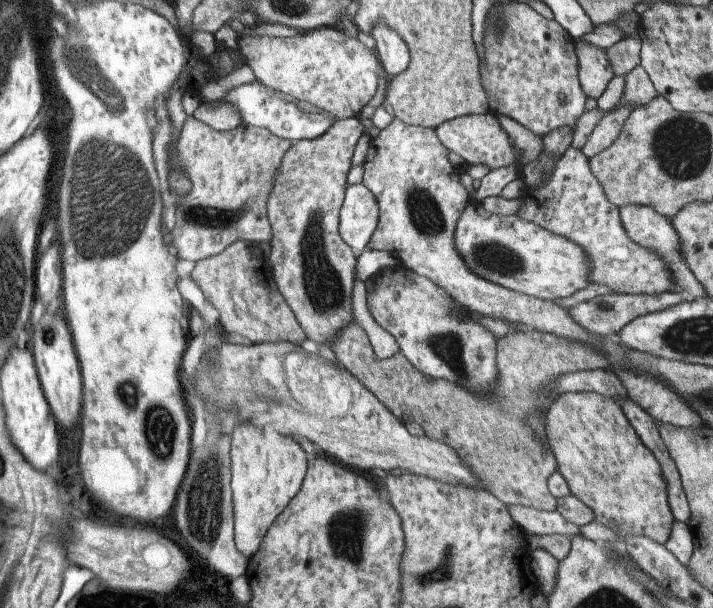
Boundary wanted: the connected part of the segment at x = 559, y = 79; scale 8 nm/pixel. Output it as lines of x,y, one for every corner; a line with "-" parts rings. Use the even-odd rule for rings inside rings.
509,1
507,4
499,4
495,6
491,12
487,13
485,30
483,31
483,60
478,62
479,66
479,80
487,100
488,112
495,114
503,114
503,116
509,116
510,119
513,119
515,122
521,124
522,127
525,127
527,130
533,132
537,136
543,136
543,134
549,134
551,130
557,130
557,128
567,128
573,129
575,124
577,124
577,118
584,113
585,110
585,94
579,86
579,81
577,78
577,57
575,56
575,45
574,39
571,38
571,35
562,27
553,20
547,20
543,16
539,15
535,10
532,10
527,3
518,3
515,1

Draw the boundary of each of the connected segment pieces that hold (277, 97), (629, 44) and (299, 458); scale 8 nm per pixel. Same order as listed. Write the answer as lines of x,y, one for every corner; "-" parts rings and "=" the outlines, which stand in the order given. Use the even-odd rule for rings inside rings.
257,81
231,88
220,100
231,104
239,112
243,123
255,128
268,130
275,136
288,140
290,143
297,142
298,140
313,140
321,136
332,123
327,116
299,110
293,102
289,102
289,98
285,98
284,94
275,92
=
635,32
605,49
613,76
624,76
640,64
640,45
640,36
=
249,420
249,422
239,422
239,424
233,426
229,456
233,542
235,542
235,548
246,559
249,559
253,556
253,552
257,552
259,542
263,540
263,534
267,532
271,522
275,520
277,514
280,514
281,510
285,509
285,506
289,504
289,500
297,494
307,468
306,454
291,436
283,436
276,433
266,436
264,432
259,432
257,422

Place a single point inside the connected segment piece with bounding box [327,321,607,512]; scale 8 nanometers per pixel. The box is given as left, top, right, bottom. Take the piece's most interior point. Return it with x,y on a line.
489,435

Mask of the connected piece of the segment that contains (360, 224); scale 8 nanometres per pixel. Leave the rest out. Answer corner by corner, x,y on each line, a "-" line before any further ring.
362,182
345,186
337,216
337,232
341,240
353,251
353,256
358,257
377,226
379,213
373,193

